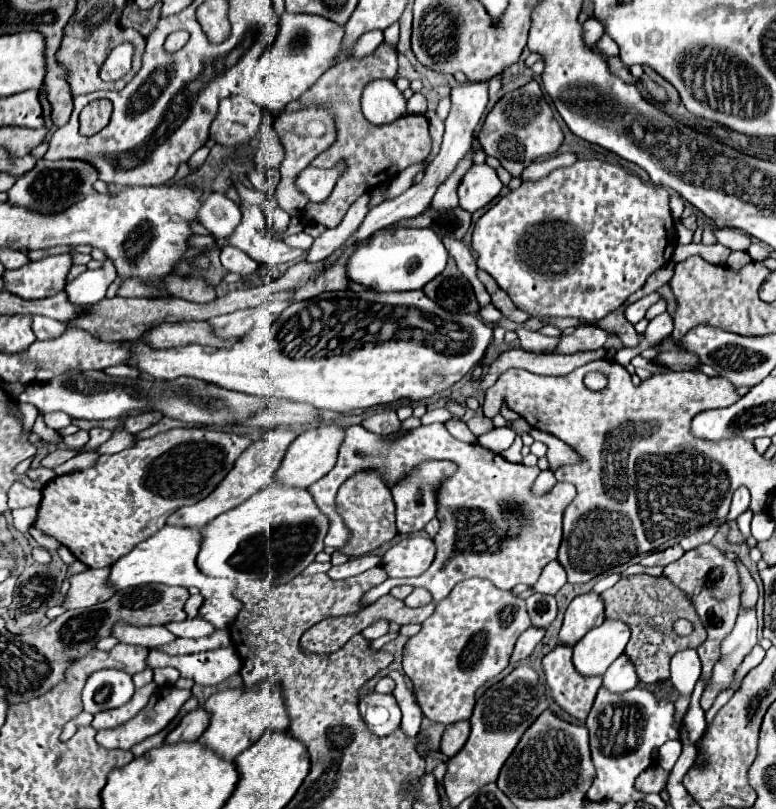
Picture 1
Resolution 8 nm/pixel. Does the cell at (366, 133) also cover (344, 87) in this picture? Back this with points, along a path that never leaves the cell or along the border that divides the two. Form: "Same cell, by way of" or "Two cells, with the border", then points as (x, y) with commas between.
Same cell, by way of (354, 111)

